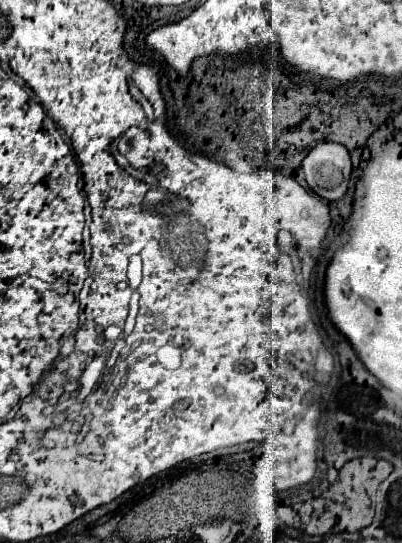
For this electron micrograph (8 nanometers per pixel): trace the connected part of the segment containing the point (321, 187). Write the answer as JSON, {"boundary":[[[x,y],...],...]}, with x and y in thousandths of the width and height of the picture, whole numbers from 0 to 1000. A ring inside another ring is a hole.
{"boundary":[[[833,262],[784,269],[754,295],[764,339],[808,368],[848,368],[863,357],[873,309],[868,276]]]}

